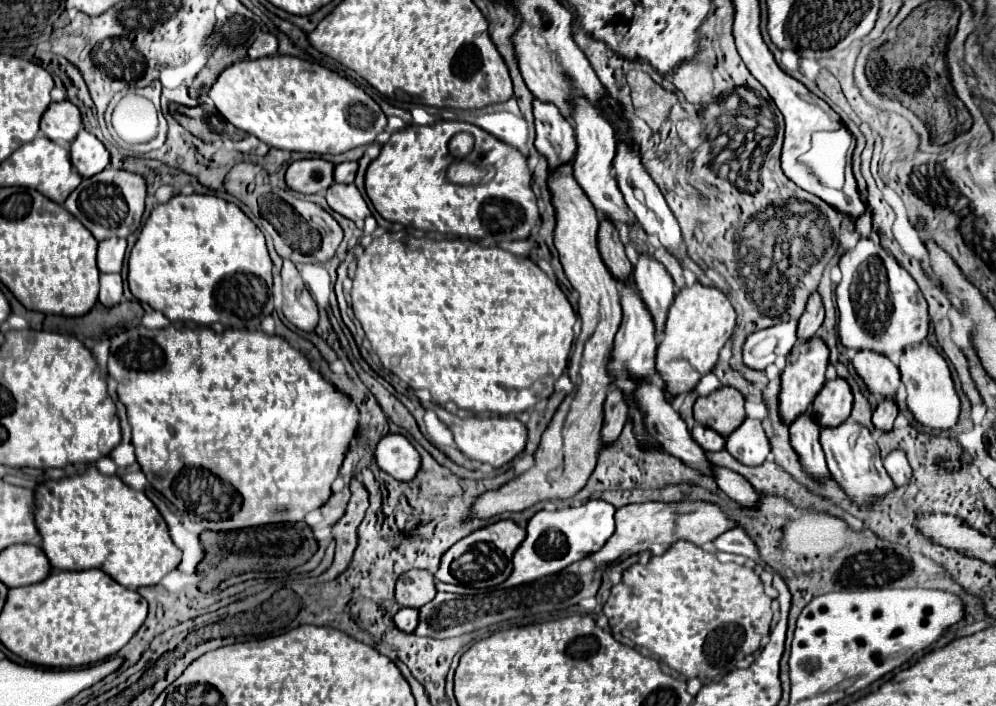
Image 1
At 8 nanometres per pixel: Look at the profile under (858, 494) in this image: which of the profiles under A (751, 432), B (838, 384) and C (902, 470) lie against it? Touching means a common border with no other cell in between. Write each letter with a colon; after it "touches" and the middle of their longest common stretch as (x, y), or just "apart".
A: apart
B: touches (835, 425)
C: touches (887, 473)

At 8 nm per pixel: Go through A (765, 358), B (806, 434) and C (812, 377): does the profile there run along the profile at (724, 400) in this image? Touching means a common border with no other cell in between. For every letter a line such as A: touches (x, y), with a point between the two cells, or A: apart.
A: apart
B: apart
C: apart

